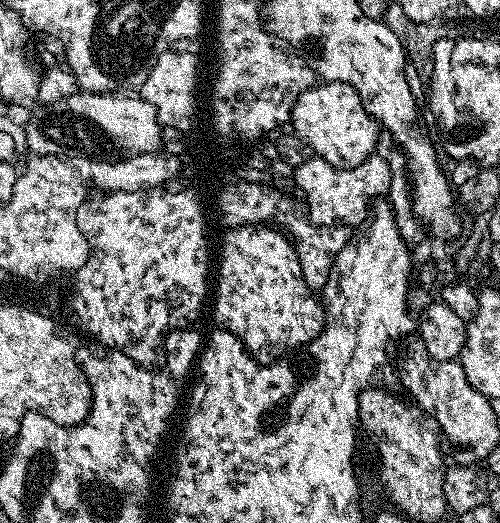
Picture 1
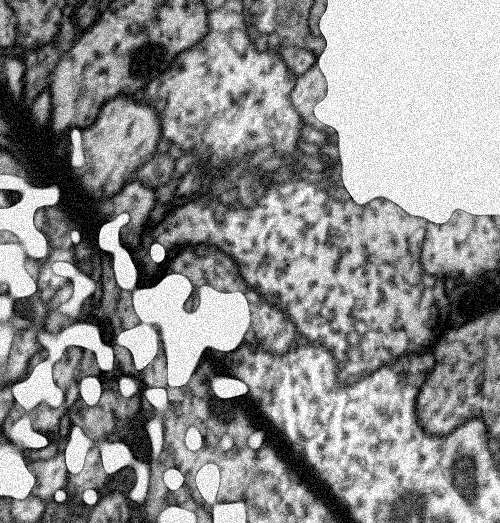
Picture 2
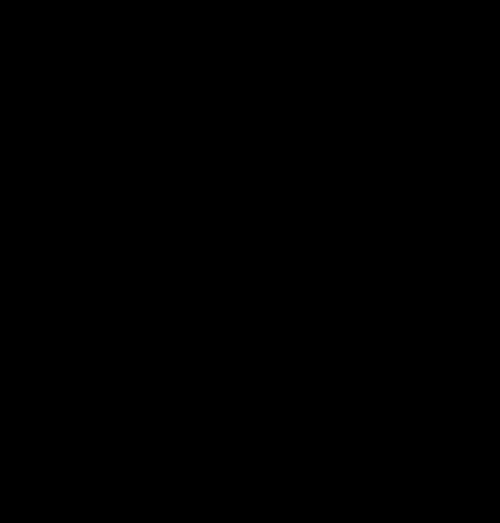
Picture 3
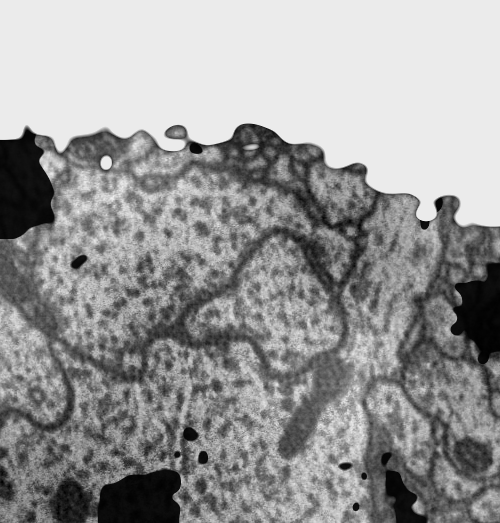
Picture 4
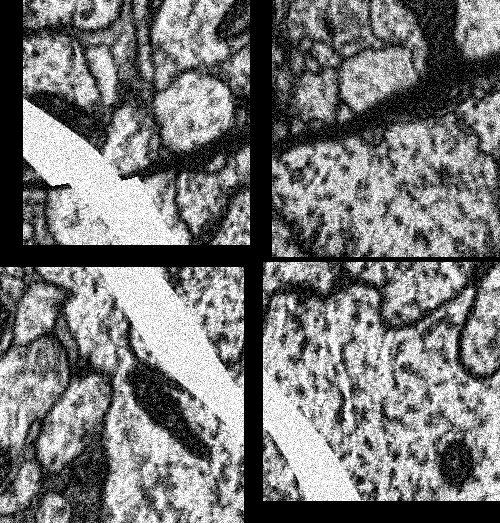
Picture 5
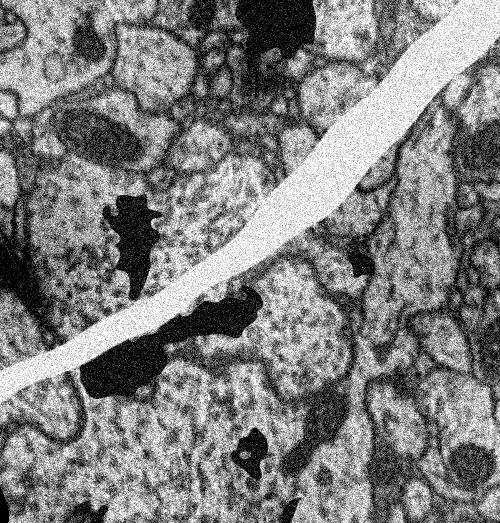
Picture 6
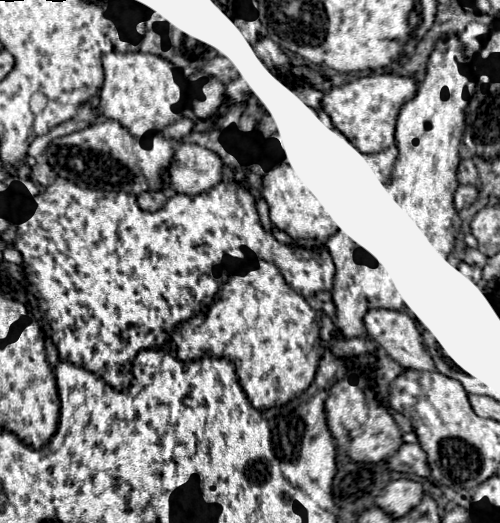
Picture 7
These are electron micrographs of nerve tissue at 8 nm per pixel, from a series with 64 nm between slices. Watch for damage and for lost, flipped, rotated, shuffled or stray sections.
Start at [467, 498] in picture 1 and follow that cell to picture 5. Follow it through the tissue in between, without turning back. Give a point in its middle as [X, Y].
[28, 481]

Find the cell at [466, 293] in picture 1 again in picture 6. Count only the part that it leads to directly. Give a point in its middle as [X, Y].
[471, 316]

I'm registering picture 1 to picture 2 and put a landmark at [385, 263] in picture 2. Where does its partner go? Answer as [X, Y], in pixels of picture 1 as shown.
[121, 254]

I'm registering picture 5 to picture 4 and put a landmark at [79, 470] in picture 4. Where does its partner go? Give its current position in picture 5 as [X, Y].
[448, 423]

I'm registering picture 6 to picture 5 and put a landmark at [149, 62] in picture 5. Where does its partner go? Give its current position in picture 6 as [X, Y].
[385, 53]

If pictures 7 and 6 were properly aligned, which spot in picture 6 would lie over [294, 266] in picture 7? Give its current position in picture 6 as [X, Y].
[330, 267]

